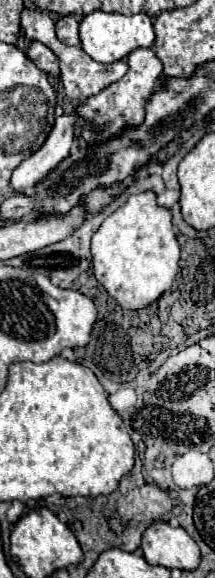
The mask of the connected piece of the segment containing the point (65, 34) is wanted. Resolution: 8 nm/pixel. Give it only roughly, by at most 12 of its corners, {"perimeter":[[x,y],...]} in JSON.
{"perimeter":[[73,16],[57,22],[57,38],[79,46],[79,22]]}

